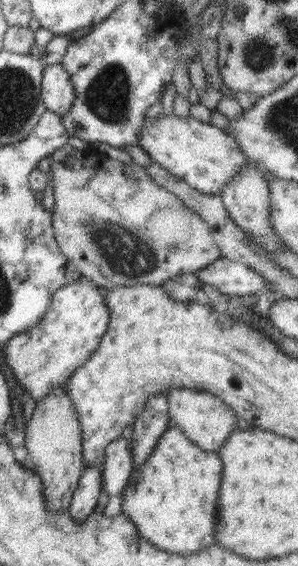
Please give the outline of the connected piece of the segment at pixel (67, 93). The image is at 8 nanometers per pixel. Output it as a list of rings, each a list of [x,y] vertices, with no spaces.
[[[61,64],[44,66],[41,93],[47,110],[62,117],[71,109],[75,99],[74,87]]]

